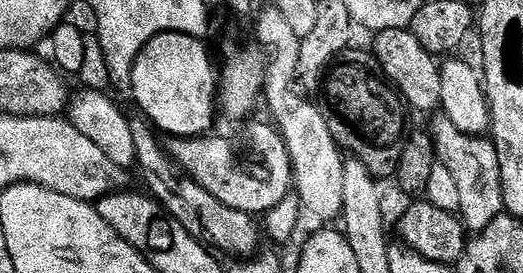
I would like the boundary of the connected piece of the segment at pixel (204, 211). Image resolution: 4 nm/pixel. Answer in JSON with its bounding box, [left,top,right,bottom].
[130,116,260,253]

